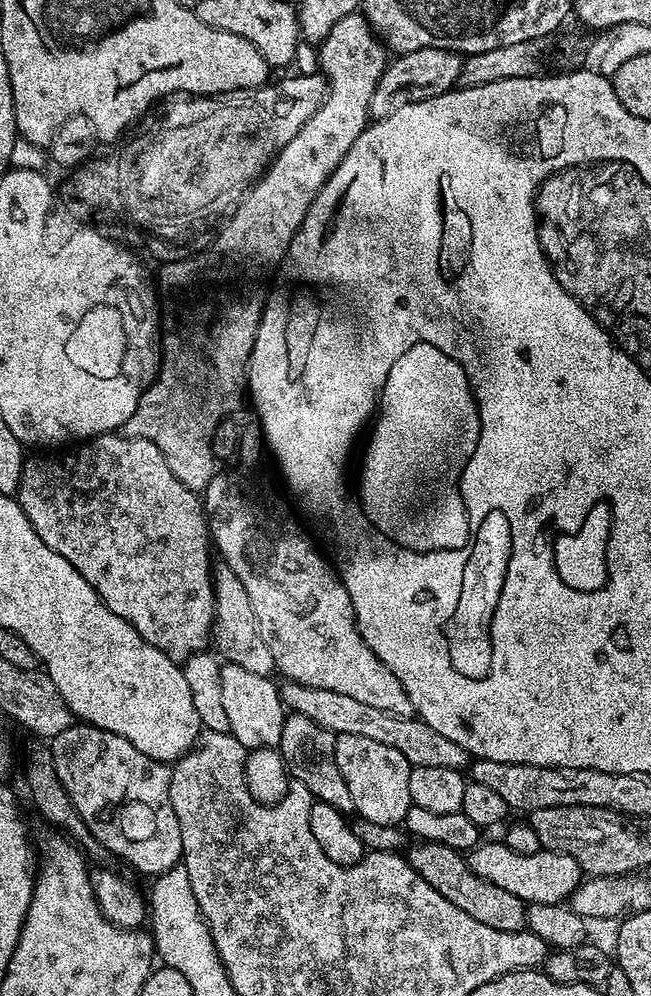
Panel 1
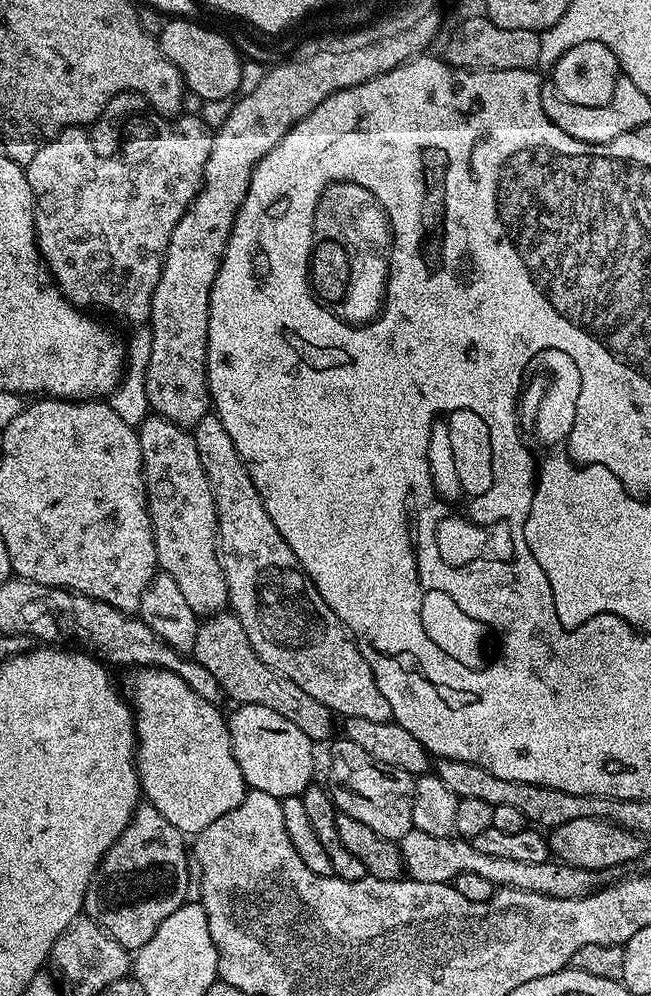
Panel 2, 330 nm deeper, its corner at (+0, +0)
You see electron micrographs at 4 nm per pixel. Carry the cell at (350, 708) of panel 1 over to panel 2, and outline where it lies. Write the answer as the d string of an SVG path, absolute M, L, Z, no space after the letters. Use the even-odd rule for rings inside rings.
M231 611L217 612L201 623L191 653L197 662L210 670L210 674L214 674L214 678L218 678L220 691L227 699L229 696L236 700L232 702L237 705L270 706L270 710L278 710L282 718L290 718L290 722L294 722L294 726L298 726L298 730L302 730L302 734L306 734L314 742L333 739L334 713L322 702L315 701L306 694L302 686L294 686L290 678L280 676L270 666L266 666L266 662L262 662L262 658L258 658L258 654L250 646L250 638L246 638L242 622Z

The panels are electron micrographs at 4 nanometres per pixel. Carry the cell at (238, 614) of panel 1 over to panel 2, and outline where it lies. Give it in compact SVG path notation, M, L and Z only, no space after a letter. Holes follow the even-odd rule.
M149 414L138 426L138 431L148 495L148 513L154 530L156 563L159 571L170 574L174 582L178 582L178 590L182 590L186 603L189 604L190 610L196 612L197 617L214 616L229 607L228 587L226 574L220 565L214 494L210 490L210 482L204 469L204 457L198 454L195 435L181 424L175 424L155 414Z

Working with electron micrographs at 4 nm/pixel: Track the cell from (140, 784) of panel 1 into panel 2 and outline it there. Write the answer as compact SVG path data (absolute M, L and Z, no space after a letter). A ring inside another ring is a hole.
M147 802L141 803L132 815L132 820L122 830L122 834L110 846L110 850L100 860L96 867L96 873L92 875L90 886L86 890L84 899L84 912L87 919L92 920L98 926L102 926L116 939L123 948L135 950L150 942L154 930L174 914L174 910L181 908L187 898L187 876L190 863L190 848L184 845L185 833L178 831L154 805Z

